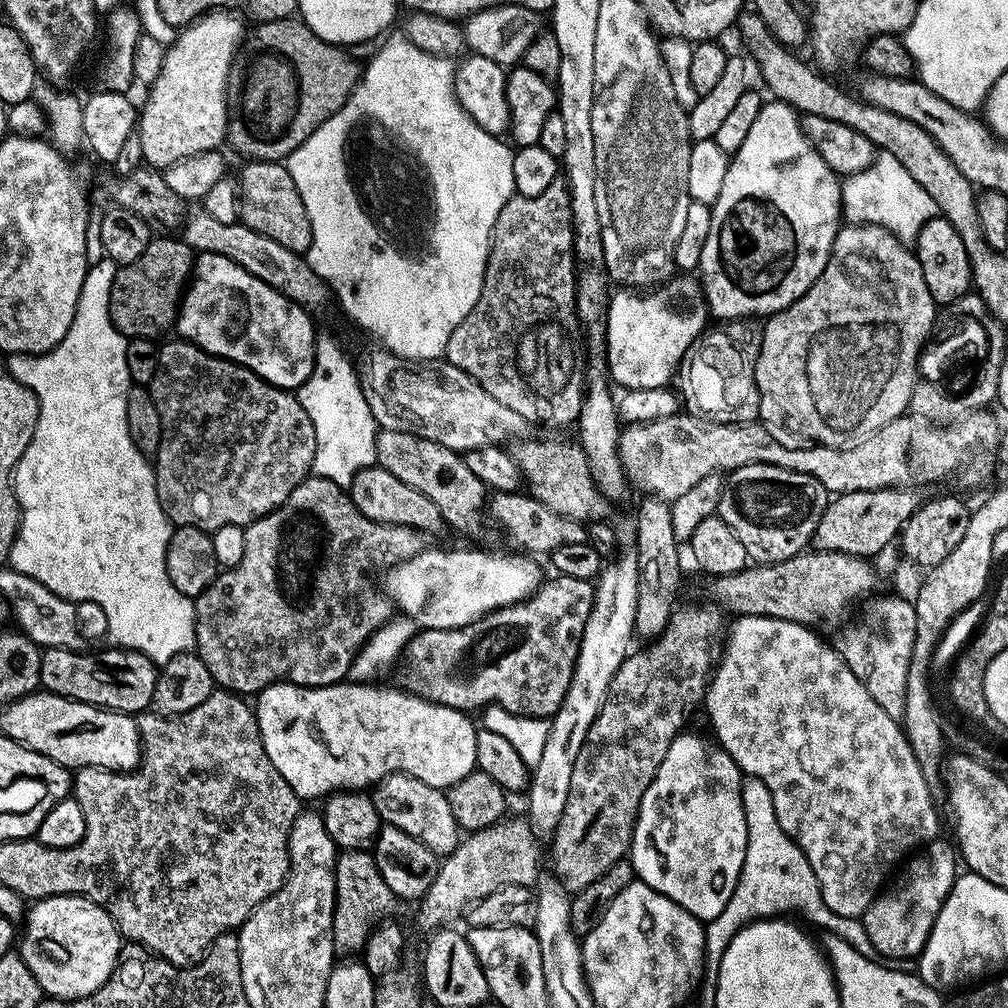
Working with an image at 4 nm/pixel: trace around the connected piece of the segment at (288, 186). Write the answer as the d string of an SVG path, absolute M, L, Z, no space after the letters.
M254 160L245 165L238 179L242 193L238 200L239 219L250 226L250 230L274 238L278 246L286 246L291 252L307 253L312 244L310 214L306 214L306 206L302 206L302 194L298 194L298 186L294 186L294 178L290 178L287 167L274 160Z

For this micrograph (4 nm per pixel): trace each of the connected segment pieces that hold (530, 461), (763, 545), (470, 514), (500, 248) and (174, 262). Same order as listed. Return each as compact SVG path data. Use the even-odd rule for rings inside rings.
M528 440L519 441L517 448L511 449L514 462L518 462L527 495L532 496L542 506L554 510L571 520L581 522L603 521L610 507L607 496L601 492L592 476L588 460L579 443L570 444L566 440Z
M751 464L727 473L718 514L746 546L749 561L777 564L809 547L830 494L810 474L769 464Z
M380 430L376 433L376 464L390 470L394 478L426 494L442 514L445 525L456 532L476 532L480 528L480 511L486 508L484 484L470 471L470 466L457 453L438 442L414 434Z
M558 178L554 182L550 182L550 186L546 186L546 190L542 190L542 194L537 196L514 194L506 202L506 206L502 206L502 214L498 214L498 222L494 222L492 244L488 248L488 261L482 282L482 294L478 294L478 302L474 302L474 310L470 310L470 314L466 314L466 318L462 318L462 322L458 322L454 334L450 334L446 353L448 363L458 366L458 370L470 374L470 378L477 380L487 392L494 394L494 398L498 398L498 402L502 402L502 406L510 406L510 410L514 410L514 414L522 414L522 418L533 425L568 424L571 420L573 423L579 417L580 407L584 401L582 395L584 376L580 374L576 376L576 328L578 332L576 277L578 275L578 261L574 255L575 247L576 235L572 233L570 194L567 183L563 179Z
M156 236L147 244L146 250L134 262L123 264L117 269L114 286L110 290L108 305L110 306L110 318L124 337L151 340L160 338L163 332L169 331L171 333L173 331L176 315L180 312L180 302L183 300L190 283L195 257L196 253L182 238Z

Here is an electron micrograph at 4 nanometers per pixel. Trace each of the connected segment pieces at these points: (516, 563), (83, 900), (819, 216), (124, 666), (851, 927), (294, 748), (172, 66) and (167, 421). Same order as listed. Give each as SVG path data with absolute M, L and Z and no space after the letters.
M460 548L457 552L429 549L387 569L382 588L393 605L421 629L461 628L536 593L542 583L539 566L527 555L516 555L520 556L495 556L472 548Z
M48 896L27 909L27 920L24 937L18 940L18 951L45 997L81 1000L112 977L122 956L122 937L102 905L87 896Z
M773 99L765 103L758 114L754 126L750 126L750 134L746 134L746 142L729 159L726 179L722 181L722 190L718 194L715 204L711 205L712 217L710 218L710 235L706 238L706 246L702 246L702 258L698 269L699 279L704 286L704 297L708 302L708 311L720 322L735 322L745 318L767 318L775 312L788 308L822 274L826 262L832 253L834 238L840 233L842 227L842 209L840 206L840 186L842 180L835 172L822 162L822 154L814 150L814 146L806 138L801 113L789 104Z
M71 648L47 649L40 658L40 688L68 700L106 708L109 712L139 714L151 705L158 665L146 658L146 654L111 650L91 656L84 651Z
M753 776L747 777L740 785L740 793L742 794L742 810L746 814L746 858L742 862L742 870L738 882L734 886L734 894L730 894L730 902L726 902L726 906L722 910L722 914L718 914L718 918L707 921L704 929L707 971L715 974L720 969L722 954L734 938L734 934L738 934L738 930L742 930L747 924L753 924L755 920L784 918L789 914L796 914L792 912L801 912L810 923L817 924L818 927L825 928L828 932L833 932L831 935L835 939L850 942L850 946L854 946L854 950L858 950L858 954L879 964L885 963L885 956L870 942L863 923L857 917L839 916L834 914L834 910L830 910L830 906L826 906L826 902L822 898L820 883L806 854L802 854L802 850L788 837L786 830L782 830L782 826L778 826L778 814L774 814L774 798L770 794L770 790L766 790L766 782Z
M341 682L339 684L331 684L325 688L303 688L297 684L279 683L271 684L269 688L264 688L255 697L254 715L258 722L262 746L270 758L270 762L274 762L274 770L278 770L278 774L282 774L282 778L286 778L290 790L294 790L294 794L299 796L301 801L308 802L308 800L316 799L319 801L337 790L368 790L379 784L381 780L386 779L392 772L405 772L408 776L413 776L422 782L426 782L426 786L447 790L454 786L454 782L462 782L462 778L466 778L466 774L477 771L476 733L478 728L477 725L472 725L471 719L473 717L471 715L459 712L456 708L447 708L441 704L431 704L428 700L422 700L408 690L399 692L396 688L375 688L374 685L375 683L372 682Z
M232 10L205 12L167 45L162 74L158 74L154 86L149 88L138 112L138 135L145 165L163 170L199 152L217 151L220 143L225 143L228 134L228 77L232 75L233 63L246 39L244 24L236 16L239 15Z
M173 338L169 344L161 343L159 350L158 370L154 370L150 391L154 398L154 406L158 406L158 418L162 422L162 438L154 453L154 471L158 502L166 514L166 518L172 521L173 525L194 526L211 534L217 532L222 526L244 528L253 524L258 518L270 514L278 506L282 506L282 502L286 502L286 498L290 498L290 494L294 494L294 486L298 486L308 479L312 472L312 463L316 453L314 422L310 422L310 414L306 414L306 410L302 410L299 399L289 389L275 388L272 384L267 384L261 376L250 371L249 368L244 368L233 360L224 360L220 356L210 354L198 347L197 344L191 344L188 340Z

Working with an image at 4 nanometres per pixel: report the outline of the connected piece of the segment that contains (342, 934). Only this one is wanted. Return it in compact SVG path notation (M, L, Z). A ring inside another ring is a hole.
M368 850L341 851L336 857L336 901L332 923L333 949L340 951L341 948L344 954L356 954L356 951L359 953L362 942L367 941L373 935L377 925L387 917L384 915L391 910L392 903L394 903L392 891L390 886L386 886L386 878L382 878L378 870L375 855Z

